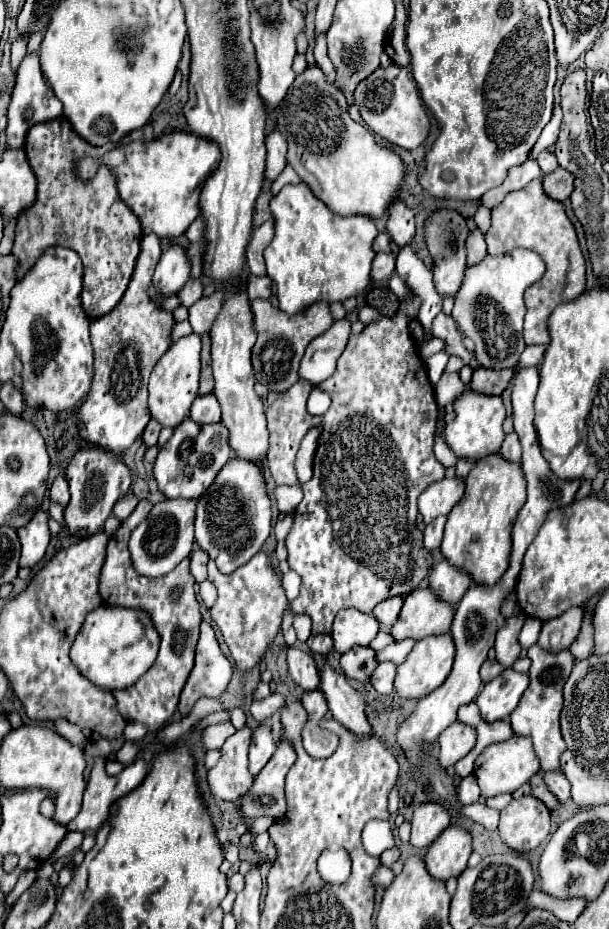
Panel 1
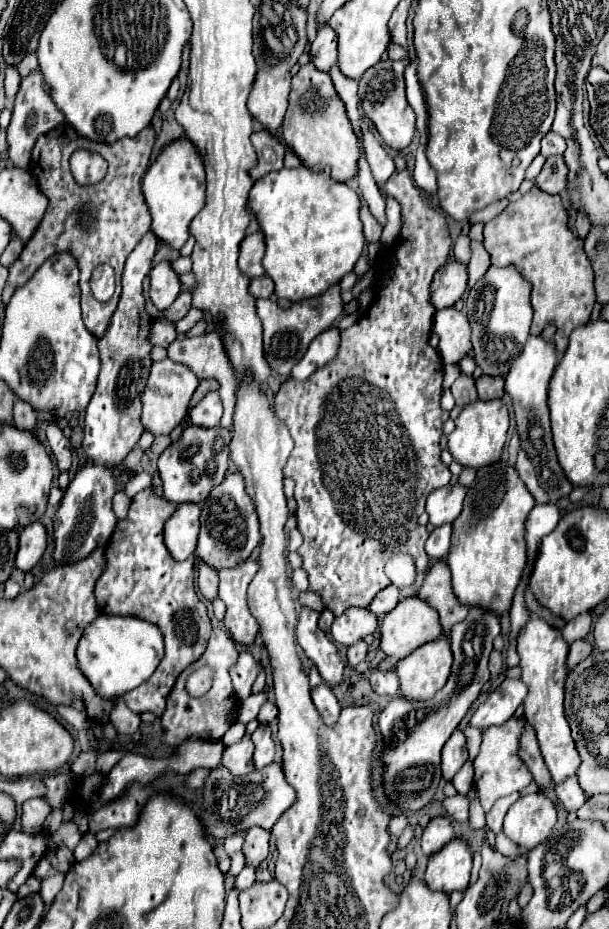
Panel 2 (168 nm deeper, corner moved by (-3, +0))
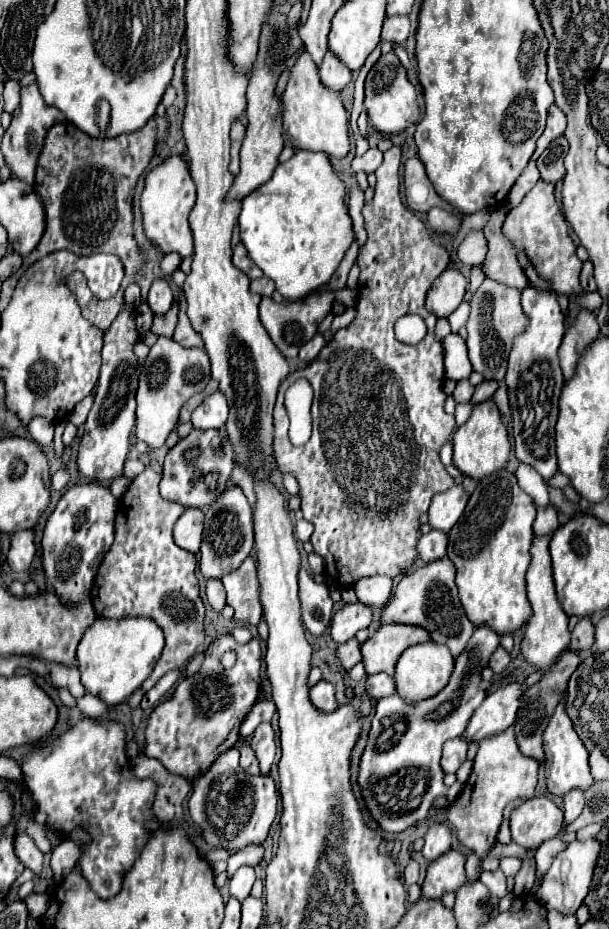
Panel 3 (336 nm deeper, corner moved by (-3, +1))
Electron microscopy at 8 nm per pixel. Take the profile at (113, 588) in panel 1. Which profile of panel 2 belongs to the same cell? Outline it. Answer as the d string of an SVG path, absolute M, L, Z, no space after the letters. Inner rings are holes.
M154 487L134 497L128 517L118 521L108 547L106 571L96 583L96 601L102 613L136 615L160 627L166 653L148 681L124 693L120 699L134 713L150 711L160 717L178 675L206 651L210 637L210 619L204 603L194 591L194 555L186 561L174 561L162 541L162 525L174 513L176 505L154 493Z

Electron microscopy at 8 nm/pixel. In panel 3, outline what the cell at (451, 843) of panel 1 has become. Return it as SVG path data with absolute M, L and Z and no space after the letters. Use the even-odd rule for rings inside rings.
M448 850L428 866L426 880L422 884L422 896L428 900L440 900L446 892L456 892L466 882L464 854Z

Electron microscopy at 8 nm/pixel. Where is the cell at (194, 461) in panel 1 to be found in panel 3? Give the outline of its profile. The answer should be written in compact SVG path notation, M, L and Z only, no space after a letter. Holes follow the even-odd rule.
M192 430L166 454L160 494L164 500L180 502L186 508L208 508L226 490L232 466L234 466L234 452L224 432Z

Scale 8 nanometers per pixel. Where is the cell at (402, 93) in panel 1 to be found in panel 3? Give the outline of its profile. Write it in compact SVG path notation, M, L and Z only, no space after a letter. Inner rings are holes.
M394 52L382 54L378 62L372 66L366 78L366 98L364 98L364 108L368 112L370 124L380 132L380 134L398 134L404 132L410 124L416 122L420 114L420 106L416 100L416 88L410 84L406 76L406 68L398 60Z

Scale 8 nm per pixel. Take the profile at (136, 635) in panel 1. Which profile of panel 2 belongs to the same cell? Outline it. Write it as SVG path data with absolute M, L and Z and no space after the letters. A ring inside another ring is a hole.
M100 613L98 619L84 629L76 649L80 671L104 699L118 699L120 695L136 689L136 685L142 685L154 673L162 655L164 643L156 625L132 615L106 613Z

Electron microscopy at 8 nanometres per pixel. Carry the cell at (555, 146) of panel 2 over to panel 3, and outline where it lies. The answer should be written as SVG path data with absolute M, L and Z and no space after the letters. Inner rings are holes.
M552 104L550 110L548 110L546 130L544 130L544 134L538 138L538 148L536 148L534 160L542 154L542 150L544 150L552 140L556 140L560 134L564 134L564 128L566 128L566 116L564 116L564 112L562 112L556 104Z

